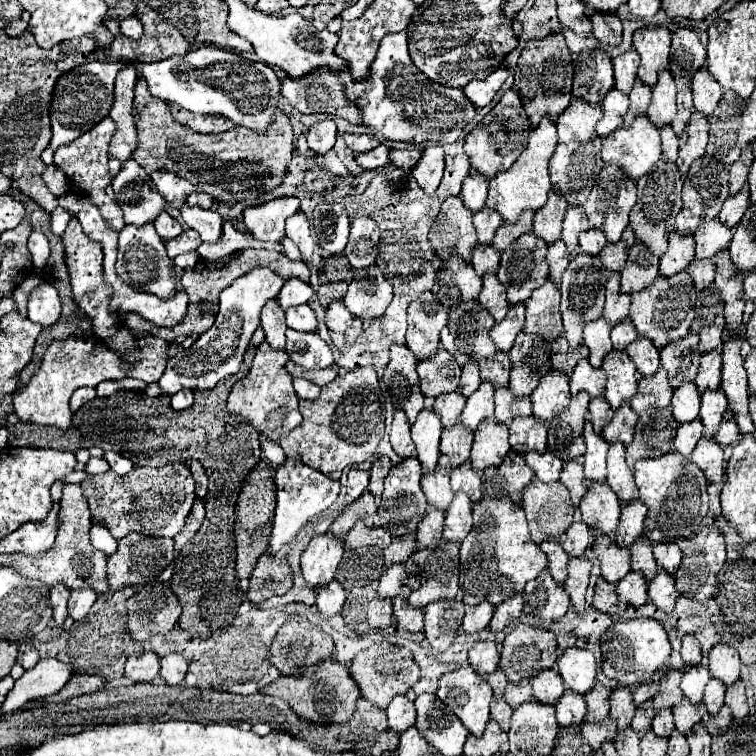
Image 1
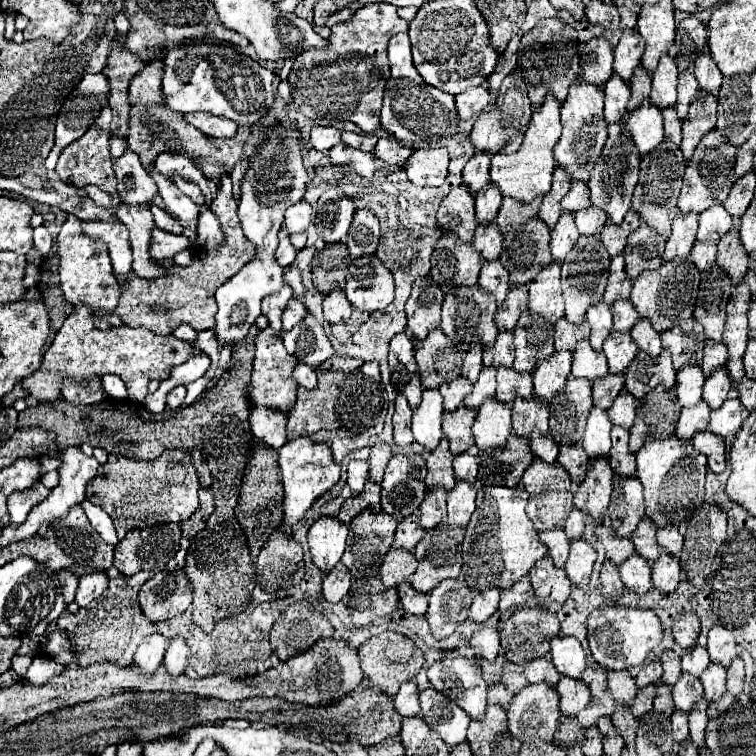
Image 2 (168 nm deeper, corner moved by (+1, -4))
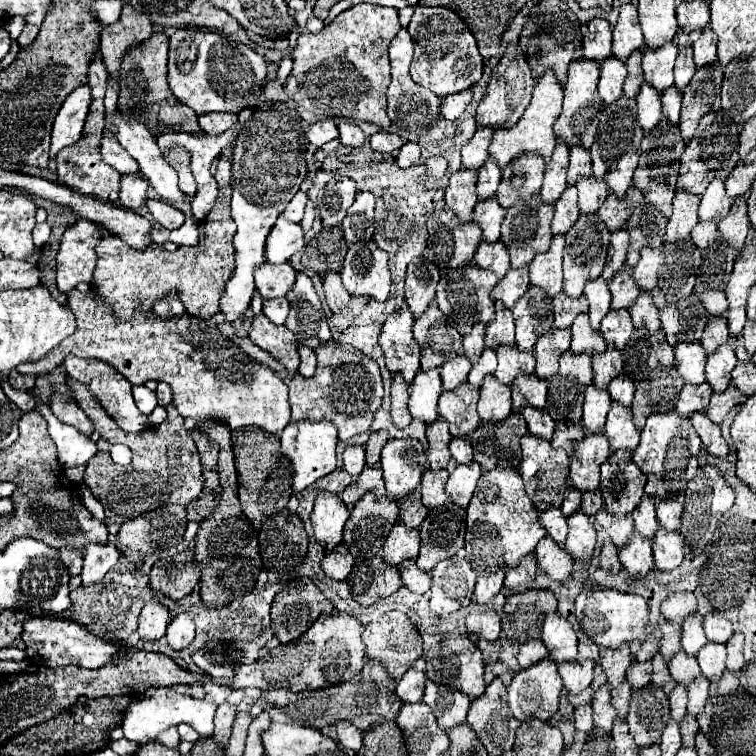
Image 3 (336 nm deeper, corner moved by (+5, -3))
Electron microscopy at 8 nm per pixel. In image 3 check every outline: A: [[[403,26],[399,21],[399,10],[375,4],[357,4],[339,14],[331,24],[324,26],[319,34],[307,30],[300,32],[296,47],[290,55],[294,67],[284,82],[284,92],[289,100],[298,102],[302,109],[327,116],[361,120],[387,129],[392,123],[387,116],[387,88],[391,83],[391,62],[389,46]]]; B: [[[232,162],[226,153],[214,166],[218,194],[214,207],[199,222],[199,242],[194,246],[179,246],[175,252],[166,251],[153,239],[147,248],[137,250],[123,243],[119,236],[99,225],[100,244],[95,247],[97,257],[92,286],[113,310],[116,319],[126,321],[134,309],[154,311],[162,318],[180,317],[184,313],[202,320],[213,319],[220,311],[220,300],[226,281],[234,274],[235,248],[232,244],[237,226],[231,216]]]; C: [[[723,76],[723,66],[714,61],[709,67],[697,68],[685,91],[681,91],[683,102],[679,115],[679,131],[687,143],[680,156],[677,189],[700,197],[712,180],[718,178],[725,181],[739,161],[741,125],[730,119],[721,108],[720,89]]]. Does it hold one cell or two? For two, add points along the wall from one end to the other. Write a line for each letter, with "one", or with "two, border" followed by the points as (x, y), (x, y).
A: one
B: two, border (153, 310), (152, 306), (161, 297), (174, 290), (181, 299), (185, 312)
C: two, border (720, 108), (707, 112), (700, 119), (688, 142)

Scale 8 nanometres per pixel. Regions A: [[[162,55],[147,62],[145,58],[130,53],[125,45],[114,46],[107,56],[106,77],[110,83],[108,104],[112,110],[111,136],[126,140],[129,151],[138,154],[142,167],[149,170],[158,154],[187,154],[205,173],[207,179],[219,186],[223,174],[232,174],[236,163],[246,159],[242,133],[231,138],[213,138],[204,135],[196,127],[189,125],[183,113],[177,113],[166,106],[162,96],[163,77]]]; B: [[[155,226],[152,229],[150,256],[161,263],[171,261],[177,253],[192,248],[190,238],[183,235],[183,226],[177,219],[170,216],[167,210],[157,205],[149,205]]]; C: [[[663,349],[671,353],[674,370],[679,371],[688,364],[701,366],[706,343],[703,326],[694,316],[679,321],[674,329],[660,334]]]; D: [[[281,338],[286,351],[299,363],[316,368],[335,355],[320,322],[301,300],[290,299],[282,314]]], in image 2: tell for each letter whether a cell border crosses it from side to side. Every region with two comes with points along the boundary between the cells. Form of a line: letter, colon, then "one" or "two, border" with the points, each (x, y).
A: two, border (146, 61), (128, 84), (129, 117), (128, 132), (125, 139)
B: two, border (155, 226), (168, 232), (182, 234)
C: one
D: two, border (308, 311), (297, 324), (287, 330), (283, 330)

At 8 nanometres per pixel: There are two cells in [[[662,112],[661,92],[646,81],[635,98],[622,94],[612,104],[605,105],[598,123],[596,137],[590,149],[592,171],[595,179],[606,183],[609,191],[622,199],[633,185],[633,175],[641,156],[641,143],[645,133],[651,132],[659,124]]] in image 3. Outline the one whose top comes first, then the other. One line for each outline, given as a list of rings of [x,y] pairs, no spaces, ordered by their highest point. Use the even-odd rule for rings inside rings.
[[[644,81],[635,99],[638,123],[642,126],[643,132],[649,133],[662,119],[661,92]]]
[[[622,94],[612,104],[605,105],[598,123],[596,137],[590,149],[592,171],[595,179],[606,183],[609,191],[622,199],[628,188],[633,185],[633,175],[641,156],[641,143],[645,132],[638,123],[637,103],[635,98]]]

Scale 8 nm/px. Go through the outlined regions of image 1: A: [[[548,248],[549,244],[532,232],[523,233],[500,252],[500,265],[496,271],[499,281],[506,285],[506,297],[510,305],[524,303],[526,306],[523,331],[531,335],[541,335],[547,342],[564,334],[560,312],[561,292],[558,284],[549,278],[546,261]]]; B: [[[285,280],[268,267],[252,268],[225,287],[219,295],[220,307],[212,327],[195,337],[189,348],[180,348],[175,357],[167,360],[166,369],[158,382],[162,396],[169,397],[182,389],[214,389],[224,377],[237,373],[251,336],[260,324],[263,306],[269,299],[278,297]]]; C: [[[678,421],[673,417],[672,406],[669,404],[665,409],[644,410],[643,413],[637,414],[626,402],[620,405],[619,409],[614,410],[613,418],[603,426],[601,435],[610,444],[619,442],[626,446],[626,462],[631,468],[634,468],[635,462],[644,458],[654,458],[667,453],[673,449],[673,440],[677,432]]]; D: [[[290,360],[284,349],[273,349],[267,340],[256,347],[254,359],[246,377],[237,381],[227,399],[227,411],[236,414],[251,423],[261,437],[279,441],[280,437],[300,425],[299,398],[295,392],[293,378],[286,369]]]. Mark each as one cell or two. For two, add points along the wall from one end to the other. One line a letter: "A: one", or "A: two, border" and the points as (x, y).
A: two, border (548, 278), (530, 293), (524, 304)
B: one
C: two, border (638, 414), (633, 427), (633, 437), (625, 445)
D: one

